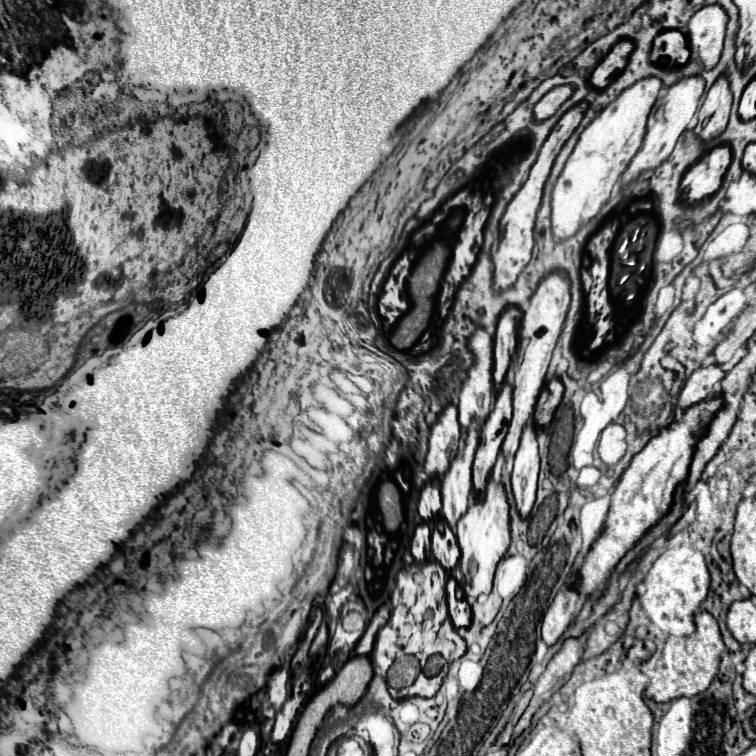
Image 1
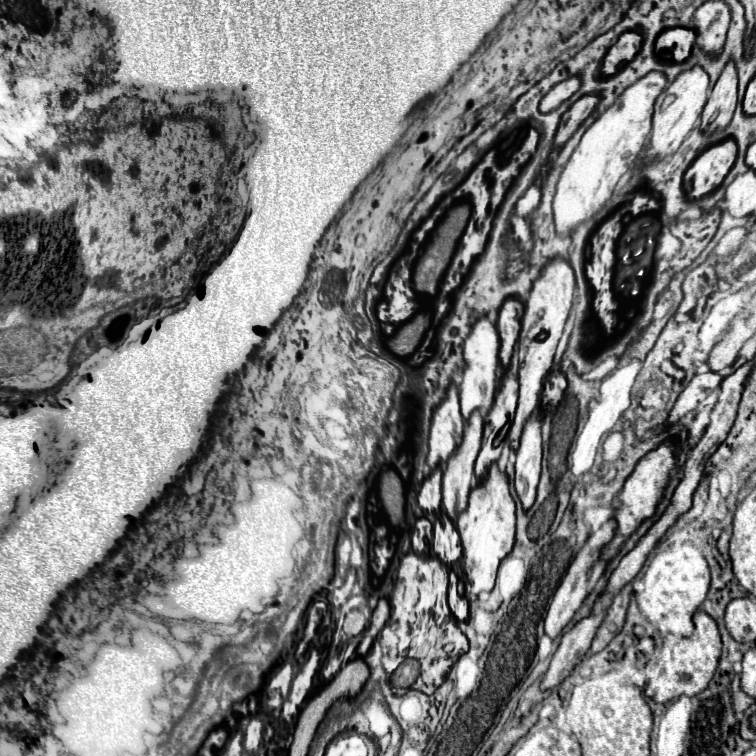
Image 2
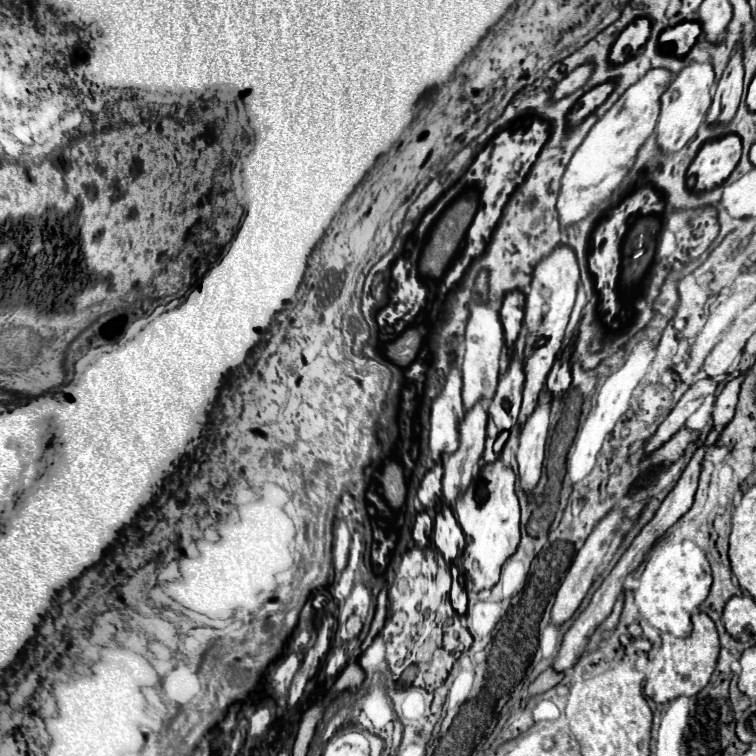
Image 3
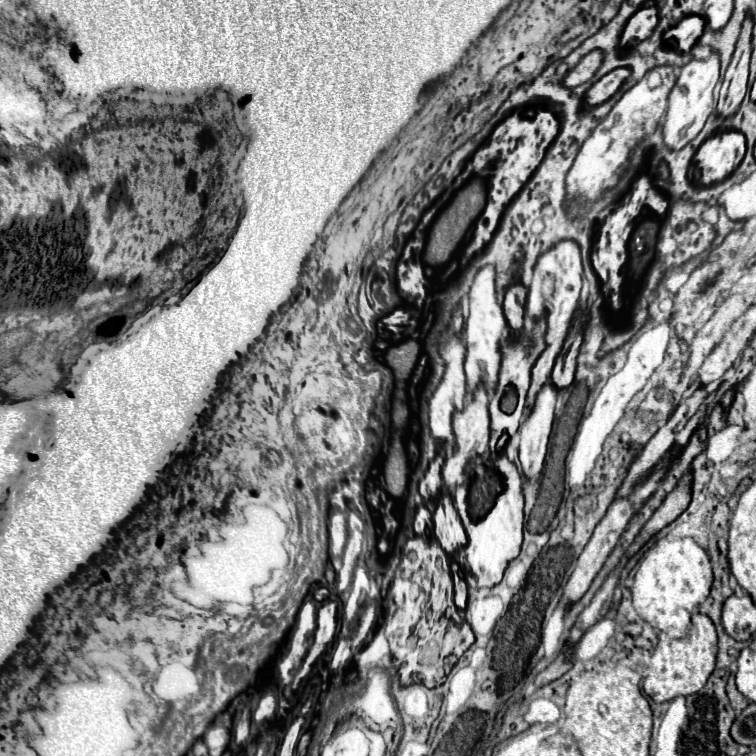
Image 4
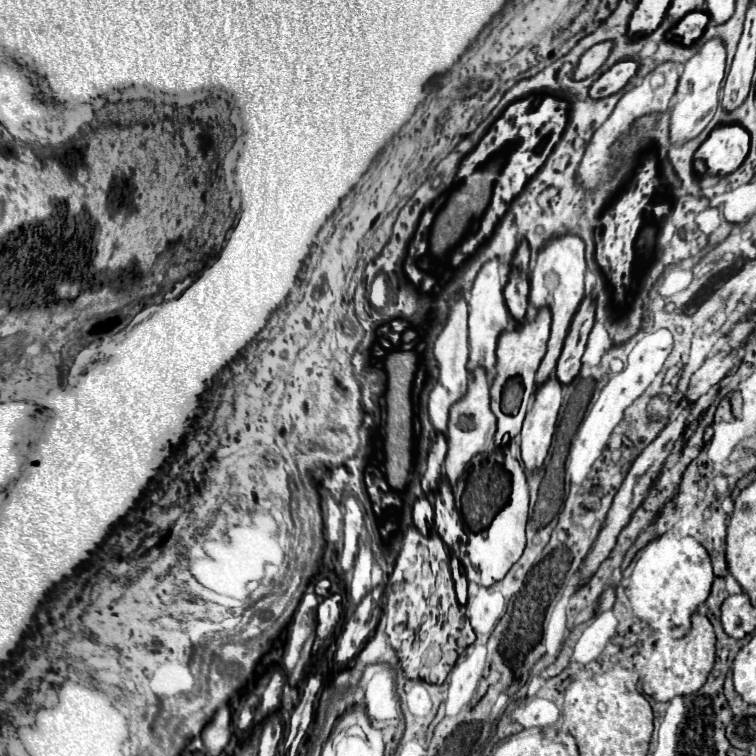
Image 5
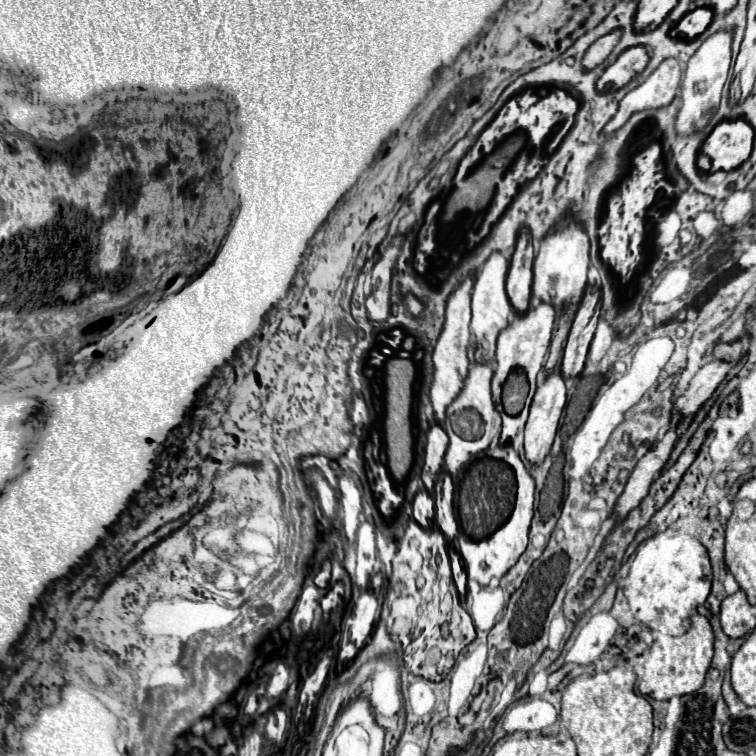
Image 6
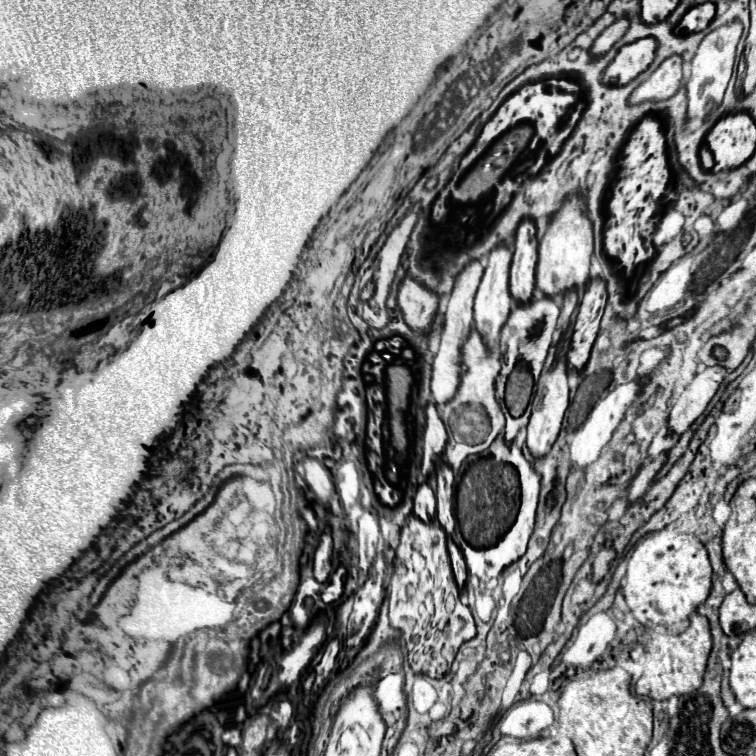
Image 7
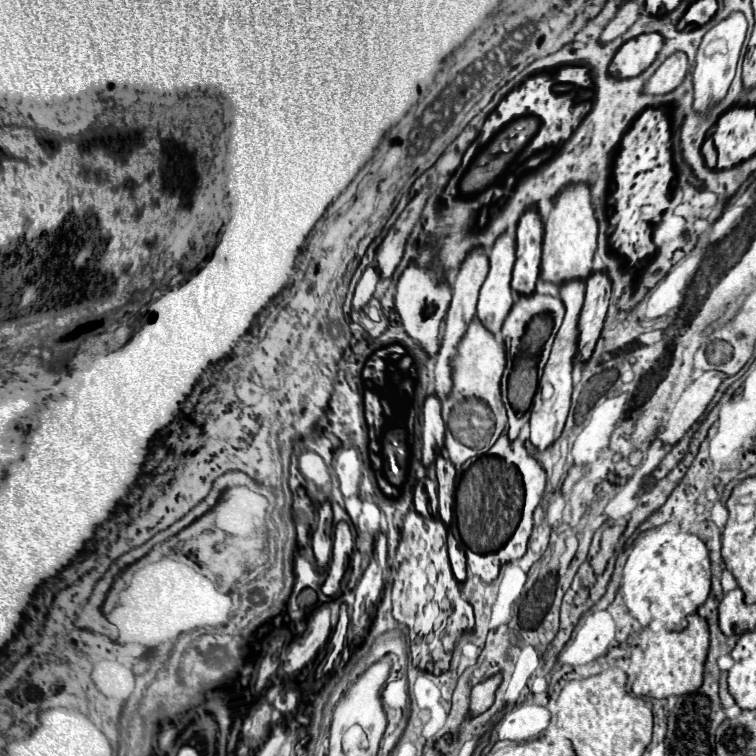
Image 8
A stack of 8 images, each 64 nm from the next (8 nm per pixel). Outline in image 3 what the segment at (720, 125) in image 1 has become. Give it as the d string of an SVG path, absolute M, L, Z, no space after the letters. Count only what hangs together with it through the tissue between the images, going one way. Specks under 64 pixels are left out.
M734 52L734 56L730 58L724 76L718 82L718 90L716 96L720 96L720 102L716 104L716 112L718 118L714 122L718 124L728 124L734 114L736 108L740 104L740 96L742 96L742 78L744 78L744 68L742 68L742 52Z

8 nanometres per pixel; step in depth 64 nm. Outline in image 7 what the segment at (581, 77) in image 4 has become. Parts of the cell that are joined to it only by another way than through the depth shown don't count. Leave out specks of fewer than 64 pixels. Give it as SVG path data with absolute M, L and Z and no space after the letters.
M626 18L616 20L616 24L608 26L608 28L594 40L594 44L592 44L592 48L590 48L590 56L592 56L592 58L604 56L604 54L624 36L626 30L628 30L628 20L626 20Z

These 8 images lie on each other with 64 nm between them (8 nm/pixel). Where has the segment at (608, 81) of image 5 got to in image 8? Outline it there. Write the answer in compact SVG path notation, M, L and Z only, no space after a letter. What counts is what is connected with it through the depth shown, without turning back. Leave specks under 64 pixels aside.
M656 32L642 34L638 38L628 40L620 46L616 56L610 62L610 76L612 78L632 78L642 74L656 58L664 44L664 38Z

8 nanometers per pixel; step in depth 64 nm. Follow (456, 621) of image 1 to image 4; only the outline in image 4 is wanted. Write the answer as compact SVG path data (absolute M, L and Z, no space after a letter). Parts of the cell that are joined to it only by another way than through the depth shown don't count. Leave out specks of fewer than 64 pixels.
M452 561L450 569L454 584L454 604L456 604L456 608L464 610L464 608L467 607L468 602L467 584L462 580L462 576L459 575L460 566L457 562Z

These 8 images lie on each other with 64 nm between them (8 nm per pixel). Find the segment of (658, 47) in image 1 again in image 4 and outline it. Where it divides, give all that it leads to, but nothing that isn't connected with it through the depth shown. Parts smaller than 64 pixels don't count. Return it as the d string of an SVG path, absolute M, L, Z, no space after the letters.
M688 16L680 20L676 26L672 26L670 30L666 30L662 40L664 40L664 46L668 46L670 50L690 52L690 48L700 38L702 30L704 30L704 20L700 16Z

